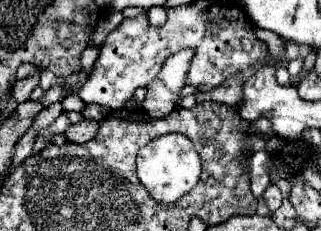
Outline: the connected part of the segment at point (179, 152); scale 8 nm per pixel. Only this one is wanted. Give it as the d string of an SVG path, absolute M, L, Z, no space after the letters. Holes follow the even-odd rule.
M160 136L151 141L147 147L138 151L136 172L144 189L158 203L174 203L200 179L200 157L193 143L186 136ZM179 139L179 140L177 140ZM179 141L179 142L178 142Z

